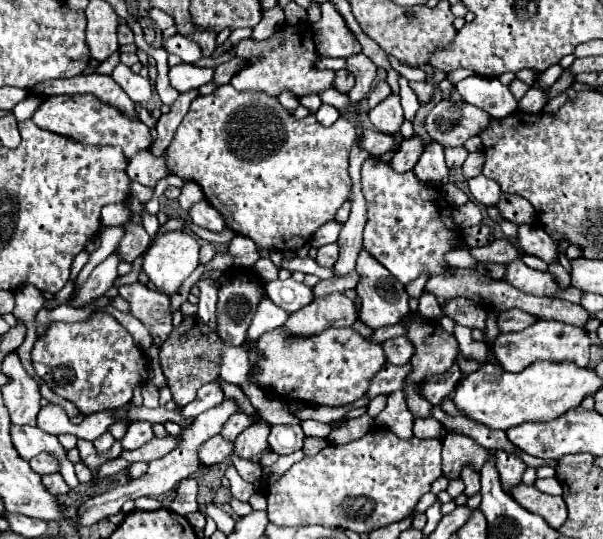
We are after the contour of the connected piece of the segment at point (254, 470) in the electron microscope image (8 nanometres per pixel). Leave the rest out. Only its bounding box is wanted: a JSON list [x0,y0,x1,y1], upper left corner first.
[230,454,262,482]

